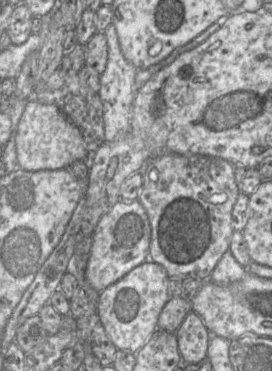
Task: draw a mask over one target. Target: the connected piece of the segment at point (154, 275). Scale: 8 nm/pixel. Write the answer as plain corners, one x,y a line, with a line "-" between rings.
149,258
100,292
97,314
106,334
118,350
138,352
157,329
159,315
170,299
166,269

